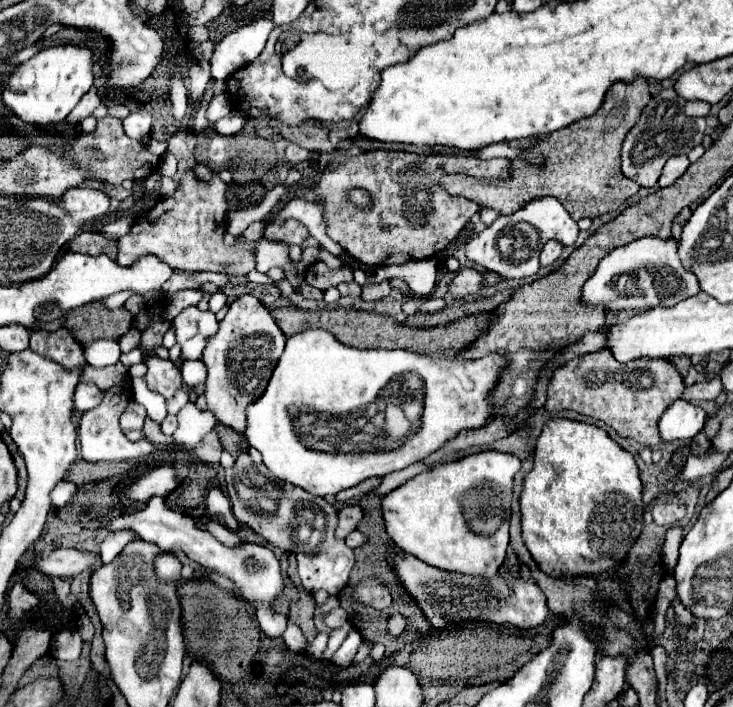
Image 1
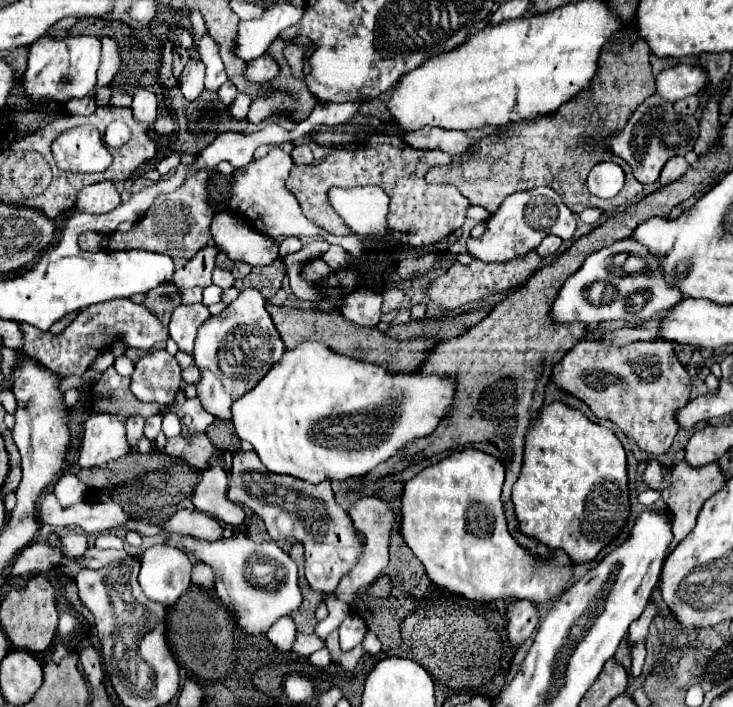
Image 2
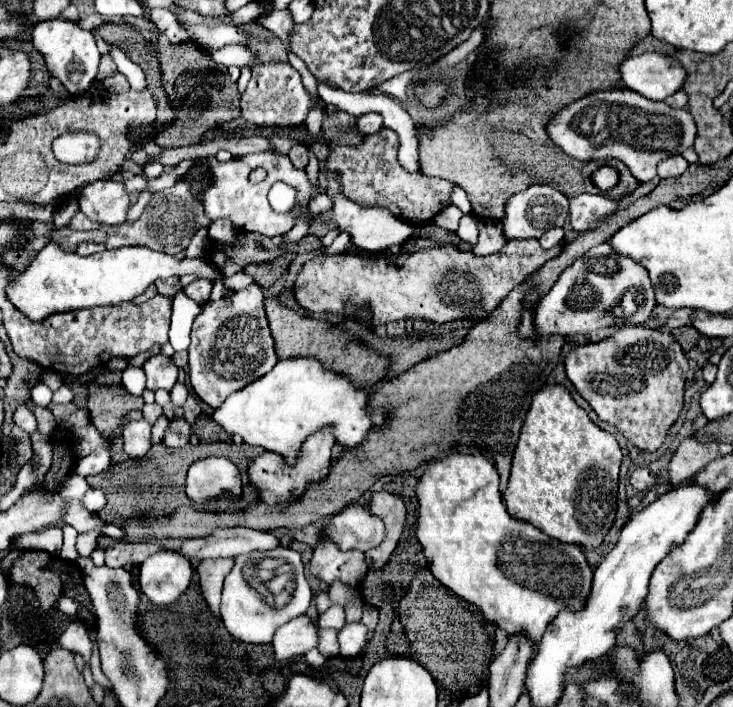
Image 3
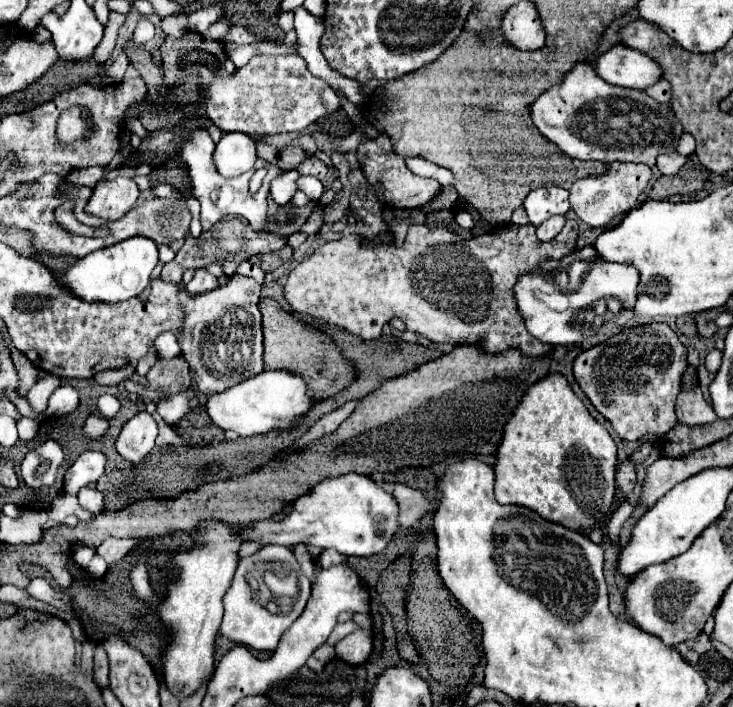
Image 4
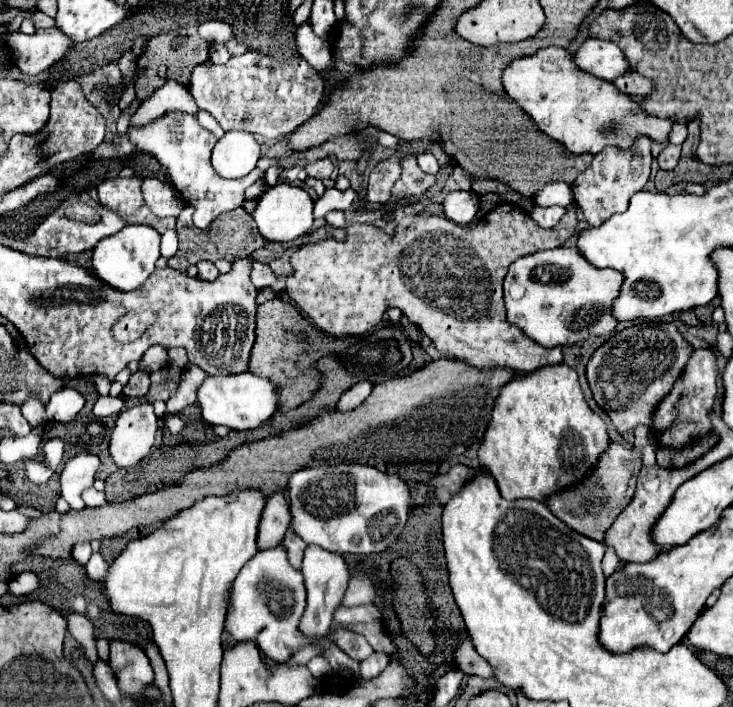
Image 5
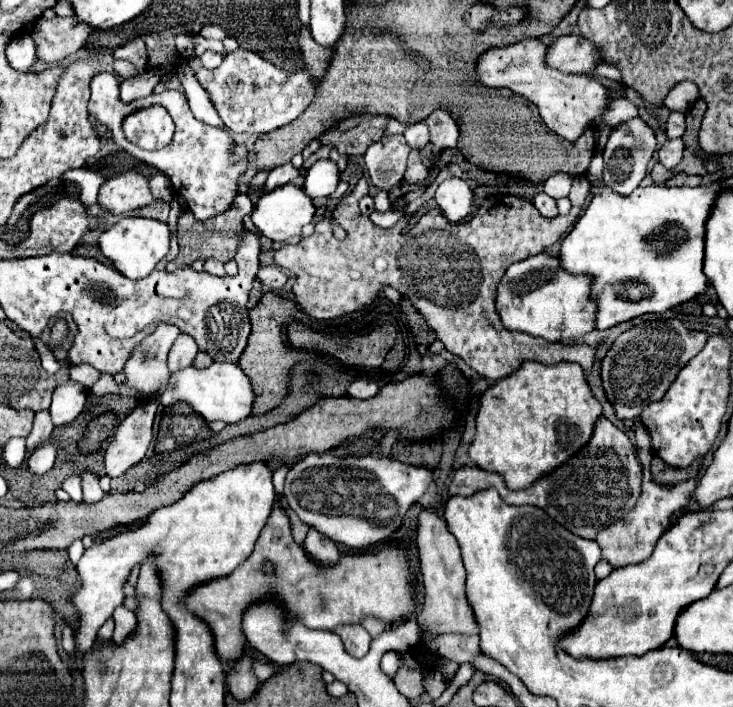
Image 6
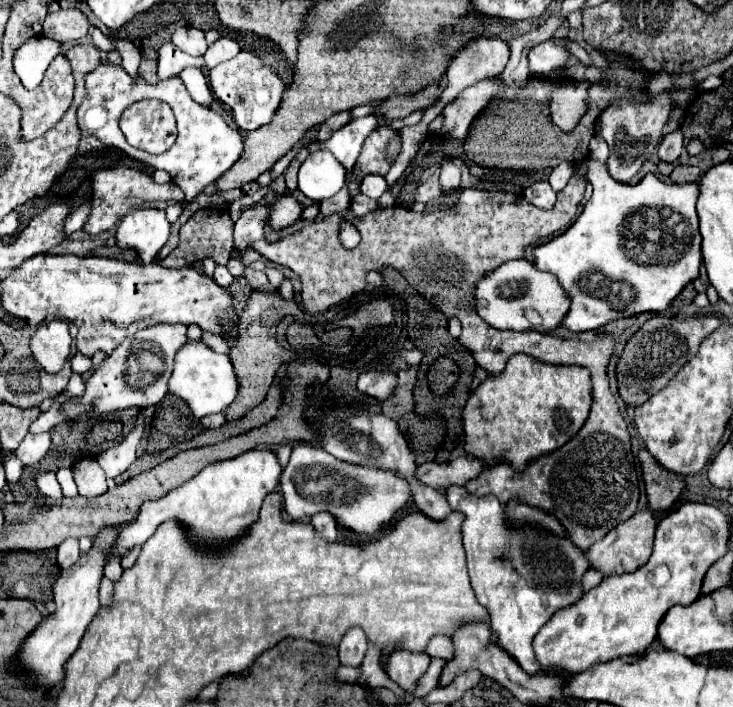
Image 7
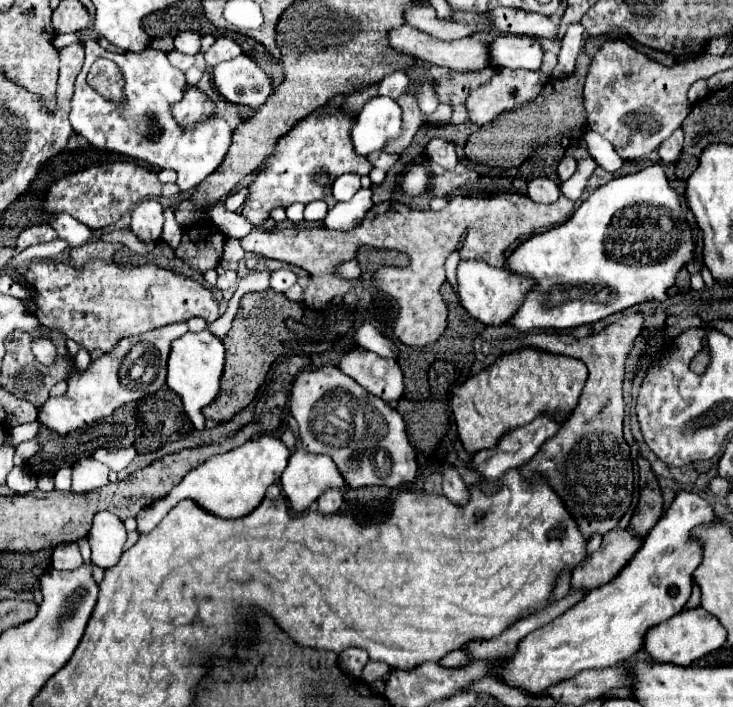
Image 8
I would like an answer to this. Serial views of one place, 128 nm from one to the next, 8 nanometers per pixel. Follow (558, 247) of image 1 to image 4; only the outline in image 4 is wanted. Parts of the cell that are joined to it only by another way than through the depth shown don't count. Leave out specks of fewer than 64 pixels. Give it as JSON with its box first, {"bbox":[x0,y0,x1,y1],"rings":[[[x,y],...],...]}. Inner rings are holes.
{"bbox":[536,216,566,242],"rings":[[[552,216],[548,220],[544,220],[544,224],[540,224],[540,228],[536,228],[536,236],[544,242],[552,240],[560,230],[562,226],[566,224],[566,218],[564,216]]]}

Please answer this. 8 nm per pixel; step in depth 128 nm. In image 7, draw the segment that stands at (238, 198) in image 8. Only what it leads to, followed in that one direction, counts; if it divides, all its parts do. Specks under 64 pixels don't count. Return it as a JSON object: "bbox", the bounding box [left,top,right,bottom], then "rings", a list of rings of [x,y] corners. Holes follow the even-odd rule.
{"bbox":[271,146,302,181],"rings":[[[301,146],[298,148],[292,149],[285,156],[283,156],[280,160],[278,160],[275,163],[275,165],[271,169],[273,181],[276,180],[276,178],[284,172],[284,170],[287,168],[289,163],[294,158],[296,158],[296,156],[299,154],[301,149],[302,149]]]}

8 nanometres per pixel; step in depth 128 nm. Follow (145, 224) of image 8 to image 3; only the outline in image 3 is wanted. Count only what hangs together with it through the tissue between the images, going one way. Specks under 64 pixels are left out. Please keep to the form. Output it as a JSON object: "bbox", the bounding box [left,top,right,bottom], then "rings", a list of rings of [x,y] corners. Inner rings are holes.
{"bbox":[8,244,220,320],"rings":[[[46,244],[34,262],[12,280],[8,286],[10,302],[20,308],[32,320],[44,320],[52,312],[68,312],[94,306],[112,306],[130,302],[142,294],[154,280],[168,276],[194,274],[198,278],[216,280],[220,272],[204,258],[178,260],[164,252],[152,252],[144,246],[128,246],[116,250],[104,250],[90,256],[78,256],[74,252],[62,252],[58,244]]]}

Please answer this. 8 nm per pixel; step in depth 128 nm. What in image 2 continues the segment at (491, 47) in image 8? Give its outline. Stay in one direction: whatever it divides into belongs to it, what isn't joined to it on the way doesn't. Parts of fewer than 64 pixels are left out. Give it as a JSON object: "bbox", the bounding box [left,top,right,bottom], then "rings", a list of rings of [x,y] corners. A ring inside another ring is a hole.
{"bbox":[656,64,706,102],"rings":[[[676,64],[656,76],[656,94],[668,102],[676,102],[690,94],[698,94],[706,84],[702,68],[692,64]]]}

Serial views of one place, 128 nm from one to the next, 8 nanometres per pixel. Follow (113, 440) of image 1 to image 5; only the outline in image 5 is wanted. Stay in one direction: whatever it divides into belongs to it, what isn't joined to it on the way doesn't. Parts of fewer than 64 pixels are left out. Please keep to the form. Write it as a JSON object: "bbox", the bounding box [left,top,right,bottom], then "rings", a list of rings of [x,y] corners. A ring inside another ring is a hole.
{"bbox":[60,454,98,510],"rings":[[[78,454],[66,462],[64,472],[60,474],[62,492],[60,496],[74,510],[82,510],[82,492],[94,484],[94,476],[98,470],[98,458],[92,454]]]}

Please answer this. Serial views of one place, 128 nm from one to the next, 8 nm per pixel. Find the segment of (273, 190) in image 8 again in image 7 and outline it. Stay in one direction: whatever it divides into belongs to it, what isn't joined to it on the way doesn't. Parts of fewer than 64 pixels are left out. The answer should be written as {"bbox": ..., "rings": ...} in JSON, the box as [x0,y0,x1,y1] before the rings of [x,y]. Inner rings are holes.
{"bbox":[234,204,270,254],"rings":[[[254,204],[240,214],[240,218],[234,224],[234,246],[238,254],[242,254],[250,242],[264,238],[268,216],[270,216],[268,204]]]}

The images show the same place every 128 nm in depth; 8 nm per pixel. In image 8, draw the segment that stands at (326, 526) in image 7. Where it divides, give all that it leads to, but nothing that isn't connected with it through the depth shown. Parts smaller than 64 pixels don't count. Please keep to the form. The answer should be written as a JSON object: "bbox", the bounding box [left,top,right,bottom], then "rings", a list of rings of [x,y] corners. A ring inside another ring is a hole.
{"bbox":[318,488,344,514],"rings":[[[328,488],[318,500],[318,510],[324,514],[330,514],[330,512],[336,512],[342,506],[342,502],[344,502],[342,490],[340,488]]]}

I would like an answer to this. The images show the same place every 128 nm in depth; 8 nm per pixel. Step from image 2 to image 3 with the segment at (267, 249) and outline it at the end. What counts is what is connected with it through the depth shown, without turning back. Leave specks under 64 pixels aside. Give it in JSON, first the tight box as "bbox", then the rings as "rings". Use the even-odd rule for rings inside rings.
{"bbox":[208,220,236,242],"rings":[[[216,220],[208,228],[208,236],[214,242],[218,242],[218,240],[220,242],[232,242],[234,240],[234,232],[236,232],[236,228],[234,228],[234,224],[230,220]]]}

